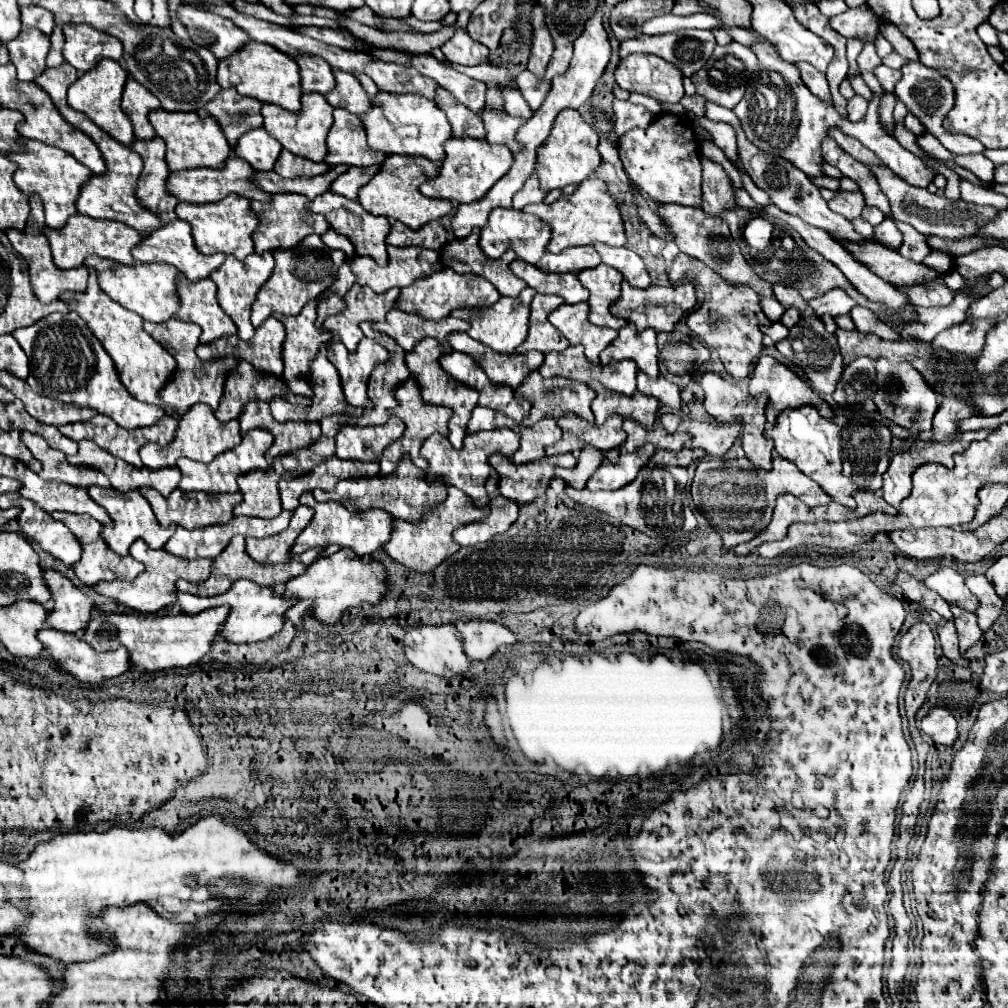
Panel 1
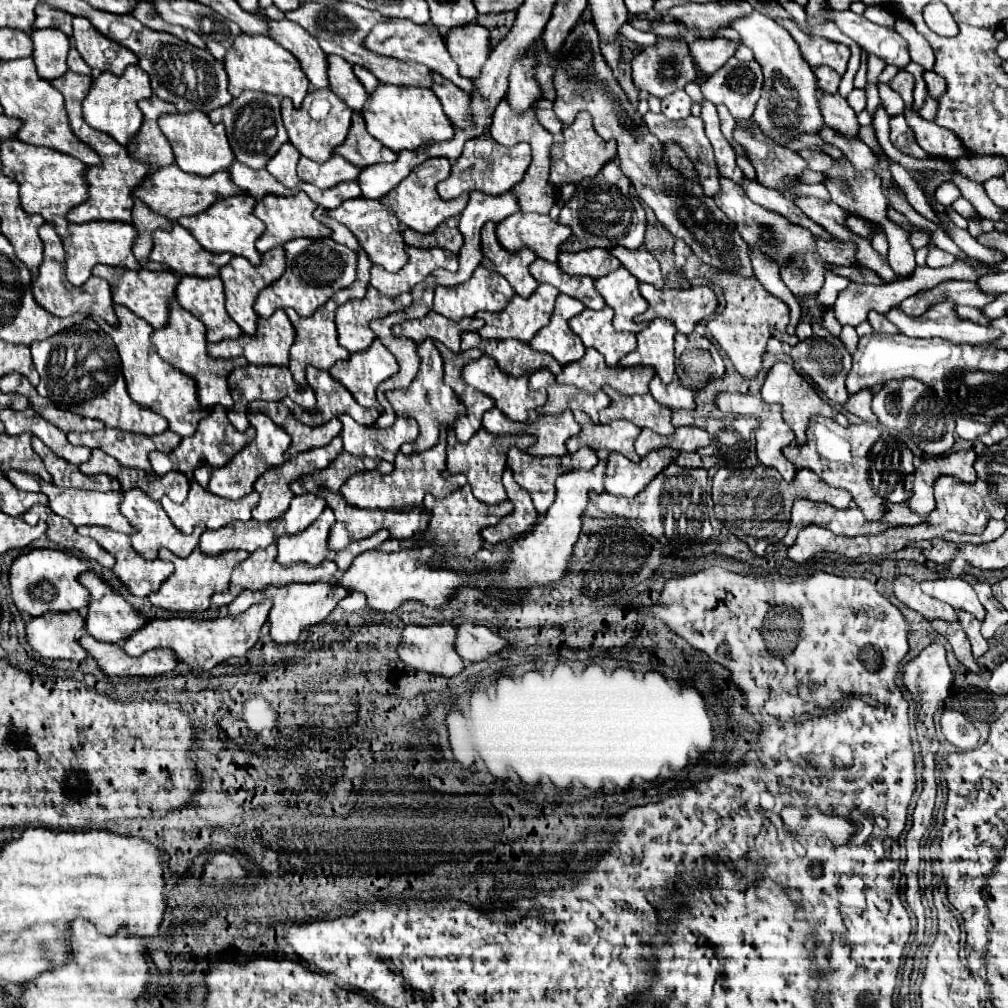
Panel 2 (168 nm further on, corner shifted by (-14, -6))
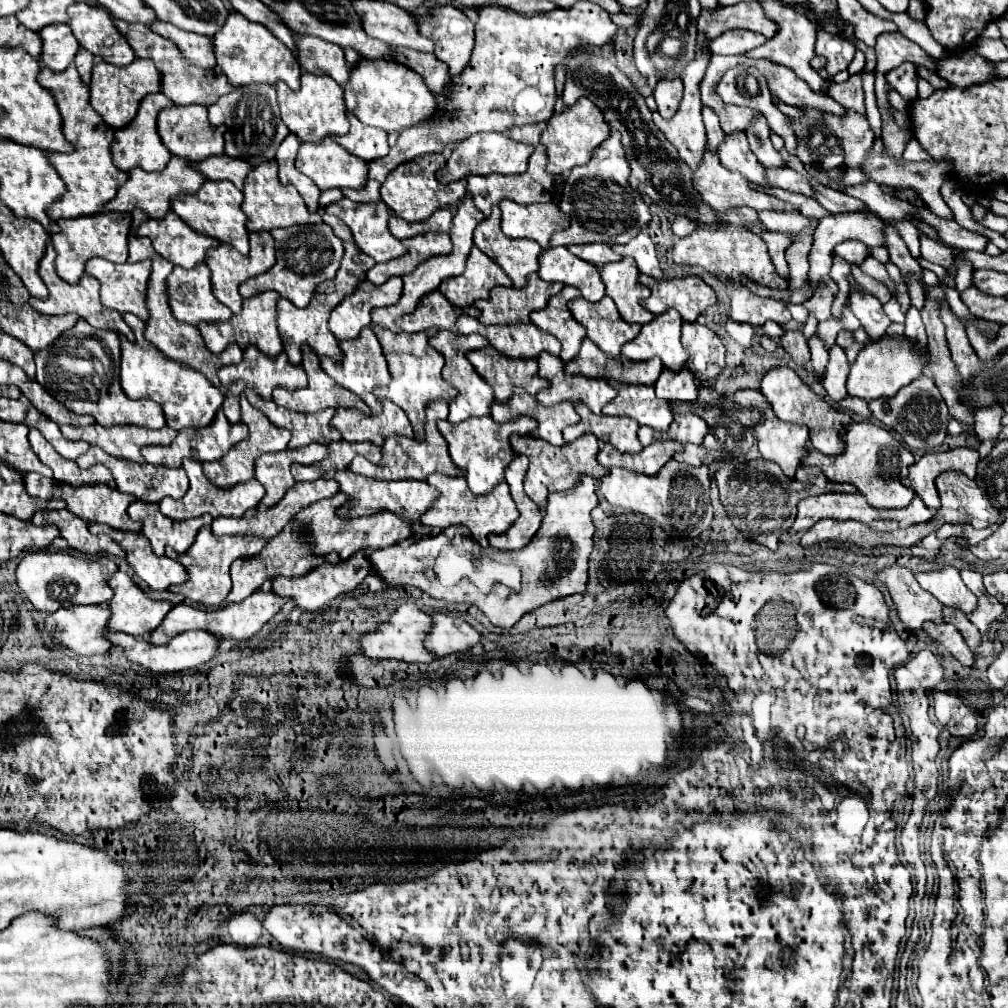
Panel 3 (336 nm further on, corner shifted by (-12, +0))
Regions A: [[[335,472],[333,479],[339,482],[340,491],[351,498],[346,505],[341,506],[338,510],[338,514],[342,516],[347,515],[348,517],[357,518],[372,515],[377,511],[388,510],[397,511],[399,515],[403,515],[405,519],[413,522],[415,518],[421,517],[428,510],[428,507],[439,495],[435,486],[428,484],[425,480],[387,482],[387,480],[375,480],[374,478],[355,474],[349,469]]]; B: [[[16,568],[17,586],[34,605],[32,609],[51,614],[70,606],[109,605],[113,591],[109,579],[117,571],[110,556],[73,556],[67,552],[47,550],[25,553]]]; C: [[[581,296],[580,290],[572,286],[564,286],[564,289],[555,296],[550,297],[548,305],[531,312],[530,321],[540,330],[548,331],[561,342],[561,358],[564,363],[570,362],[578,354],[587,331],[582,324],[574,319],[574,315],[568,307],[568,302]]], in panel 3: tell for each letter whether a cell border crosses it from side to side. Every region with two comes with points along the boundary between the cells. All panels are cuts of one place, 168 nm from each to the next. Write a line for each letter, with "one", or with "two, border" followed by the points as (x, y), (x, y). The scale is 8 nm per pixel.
A: one
B: one
C: one

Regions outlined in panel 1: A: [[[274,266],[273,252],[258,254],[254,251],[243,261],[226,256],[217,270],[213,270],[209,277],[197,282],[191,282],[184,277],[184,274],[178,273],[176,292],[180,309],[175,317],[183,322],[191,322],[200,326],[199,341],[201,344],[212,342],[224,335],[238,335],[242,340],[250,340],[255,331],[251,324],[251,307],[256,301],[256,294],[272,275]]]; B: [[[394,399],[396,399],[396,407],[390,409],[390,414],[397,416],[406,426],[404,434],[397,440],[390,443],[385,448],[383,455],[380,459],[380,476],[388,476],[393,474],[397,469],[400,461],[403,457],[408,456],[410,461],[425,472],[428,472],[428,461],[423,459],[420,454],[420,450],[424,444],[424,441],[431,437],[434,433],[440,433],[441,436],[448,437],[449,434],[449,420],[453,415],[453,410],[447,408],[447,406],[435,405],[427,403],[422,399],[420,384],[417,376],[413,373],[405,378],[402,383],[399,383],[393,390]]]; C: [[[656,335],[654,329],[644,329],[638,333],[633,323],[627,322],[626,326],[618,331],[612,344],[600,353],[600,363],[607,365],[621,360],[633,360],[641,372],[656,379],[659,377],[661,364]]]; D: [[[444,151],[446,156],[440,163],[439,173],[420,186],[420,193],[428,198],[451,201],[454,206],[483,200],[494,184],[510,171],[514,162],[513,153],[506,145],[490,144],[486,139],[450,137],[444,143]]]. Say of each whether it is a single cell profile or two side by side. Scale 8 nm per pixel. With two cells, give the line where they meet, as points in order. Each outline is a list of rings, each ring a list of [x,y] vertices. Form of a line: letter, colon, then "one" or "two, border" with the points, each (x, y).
A: two, border (208, 277), (215, 284), (219, 307), (236, 326), (237, 334)
B: one
C: one
D: one

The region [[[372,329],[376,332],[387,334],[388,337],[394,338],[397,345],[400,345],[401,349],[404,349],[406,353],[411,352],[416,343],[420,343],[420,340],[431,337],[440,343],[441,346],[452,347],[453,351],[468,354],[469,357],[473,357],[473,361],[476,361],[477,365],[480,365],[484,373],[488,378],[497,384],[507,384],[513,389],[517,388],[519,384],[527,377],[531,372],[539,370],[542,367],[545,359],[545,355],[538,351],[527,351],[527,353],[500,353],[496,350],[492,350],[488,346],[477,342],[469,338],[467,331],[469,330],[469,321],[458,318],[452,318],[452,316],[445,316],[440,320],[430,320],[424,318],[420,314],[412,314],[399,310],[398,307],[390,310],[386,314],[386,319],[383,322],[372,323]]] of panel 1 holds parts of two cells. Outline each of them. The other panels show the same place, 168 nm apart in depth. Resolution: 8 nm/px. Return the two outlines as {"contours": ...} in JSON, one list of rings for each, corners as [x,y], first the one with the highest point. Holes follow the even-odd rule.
{"contours":[[[[395,307],[386,314],[383,322],[372,323],[372,329],[394,338],[397,345],[408,353],[416,343],[426,337],[434,338],[441,346],[449,347],[447,337],[452,332],[467,332],[469,321],[449,315],[440,320],[430,320],[420,314],[404,312]]],[[[452,332],[448,337],[453,351],[468,354],[480,365],[488,378],[497,384],[507,384],[513,389],[531,372],[542,367],[545,355],[538,351],[527,353],[500,353],[488,346],[469,338],[467,332]]]]}

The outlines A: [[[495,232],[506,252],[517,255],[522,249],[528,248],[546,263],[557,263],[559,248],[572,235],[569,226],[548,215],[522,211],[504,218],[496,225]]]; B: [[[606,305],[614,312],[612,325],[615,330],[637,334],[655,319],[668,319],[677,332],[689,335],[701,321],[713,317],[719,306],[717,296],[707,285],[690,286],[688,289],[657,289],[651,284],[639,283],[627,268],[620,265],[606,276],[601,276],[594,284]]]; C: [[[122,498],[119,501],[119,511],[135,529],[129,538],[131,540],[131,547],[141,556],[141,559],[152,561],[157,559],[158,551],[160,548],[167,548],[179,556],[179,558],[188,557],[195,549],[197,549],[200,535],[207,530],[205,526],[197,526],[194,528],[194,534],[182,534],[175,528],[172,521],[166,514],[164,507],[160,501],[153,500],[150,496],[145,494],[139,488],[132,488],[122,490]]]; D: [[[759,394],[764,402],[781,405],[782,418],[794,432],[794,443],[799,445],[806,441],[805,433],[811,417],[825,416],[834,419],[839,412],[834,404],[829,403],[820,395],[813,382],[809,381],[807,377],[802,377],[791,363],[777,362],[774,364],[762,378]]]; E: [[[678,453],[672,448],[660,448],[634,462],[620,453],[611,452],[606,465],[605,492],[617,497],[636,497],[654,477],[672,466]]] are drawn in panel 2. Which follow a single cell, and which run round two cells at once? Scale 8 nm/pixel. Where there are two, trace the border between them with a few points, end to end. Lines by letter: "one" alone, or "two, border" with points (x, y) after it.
A: one
B: two, border (639, 283), (638, 290), (644, 298), (647, 307), (634, 319), (645, 324)
C: one
D: one
E: one

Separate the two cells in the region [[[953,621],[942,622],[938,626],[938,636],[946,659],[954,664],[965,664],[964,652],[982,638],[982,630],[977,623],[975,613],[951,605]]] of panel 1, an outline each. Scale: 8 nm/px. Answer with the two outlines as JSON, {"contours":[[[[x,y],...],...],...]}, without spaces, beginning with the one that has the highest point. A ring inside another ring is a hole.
{"contours":[[[[951,605],[953,622],[959,638],[960,653],[964,654],[982,638],[982,630],[977,623],[975,613],[961,609],[959,606]]],[[[953,621],[942,622],[938,626],[938,636],[940,638],[940,644],[946,659],[952,660],[954,664],[962,666],[965,664],[965,658],[959,649],[959,638]]]]}

